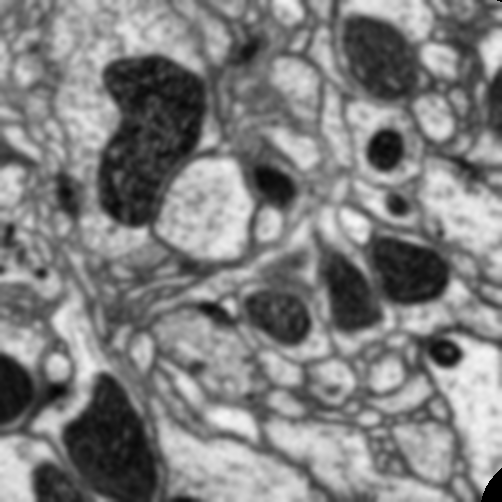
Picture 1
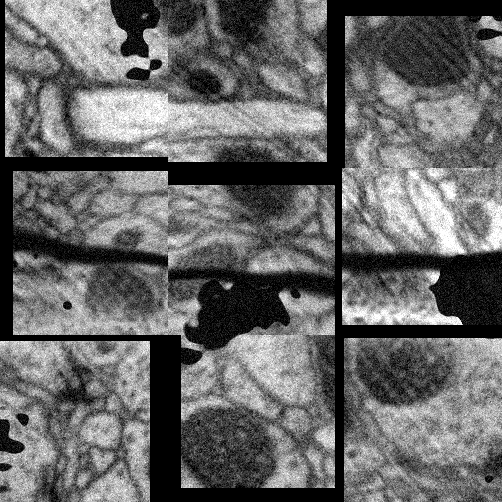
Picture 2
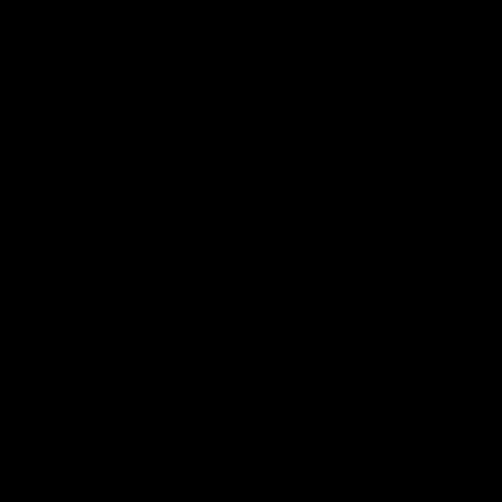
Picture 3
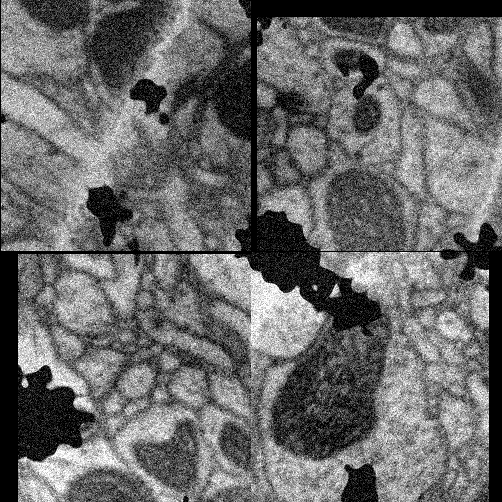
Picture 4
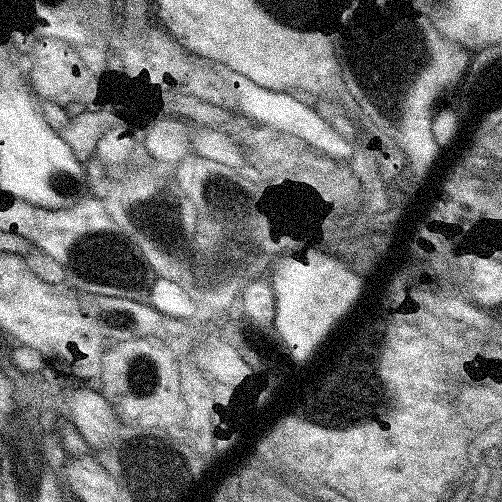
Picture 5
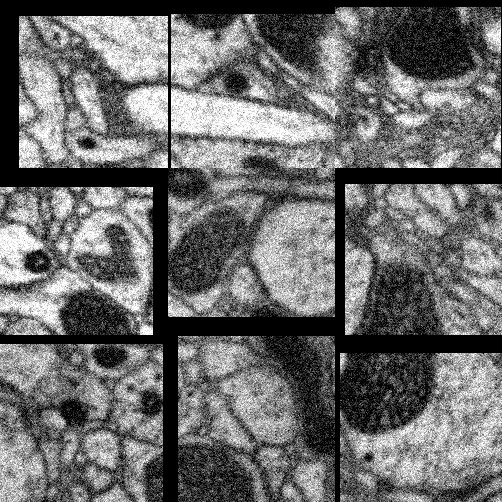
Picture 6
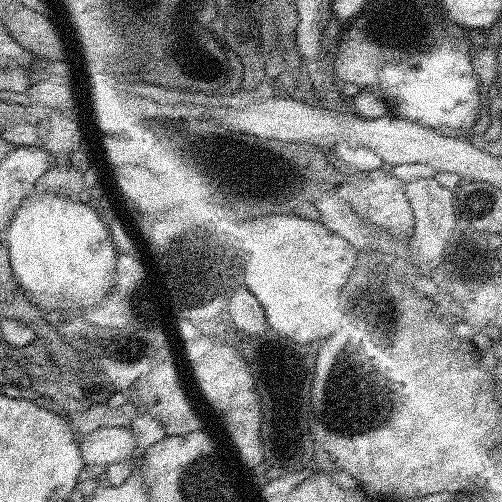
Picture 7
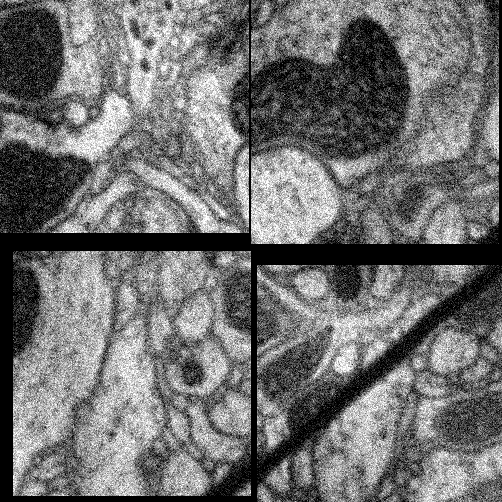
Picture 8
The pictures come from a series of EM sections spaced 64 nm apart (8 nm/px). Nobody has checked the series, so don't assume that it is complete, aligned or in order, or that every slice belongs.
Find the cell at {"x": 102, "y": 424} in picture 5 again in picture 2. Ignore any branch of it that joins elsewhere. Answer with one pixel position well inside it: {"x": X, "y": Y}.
{"x": 101, "y": 430}

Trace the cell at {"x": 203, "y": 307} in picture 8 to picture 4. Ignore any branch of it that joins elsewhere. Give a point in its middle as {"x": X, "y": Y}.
{"x": 230, "y": 395}

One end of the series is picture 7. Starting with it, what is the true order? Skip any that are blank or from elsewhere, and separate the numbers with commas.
7, 2, 6, 4, 5, 1, 8

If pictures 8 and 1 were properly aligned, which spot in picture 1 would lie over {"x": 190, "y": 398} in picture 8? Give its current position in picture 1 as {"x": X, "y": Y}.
{"x": 349, "y": 400}

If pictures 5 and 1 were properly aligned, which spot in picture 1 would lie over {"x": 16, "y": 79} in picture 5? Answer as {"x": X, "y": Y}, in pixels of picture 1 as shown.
{"x": 475, "y": 450}

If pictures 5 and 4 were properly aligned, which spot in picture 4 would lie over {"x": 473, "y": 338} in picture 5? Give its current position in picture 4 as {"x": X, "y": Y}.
{"x": 466, "y": 357}

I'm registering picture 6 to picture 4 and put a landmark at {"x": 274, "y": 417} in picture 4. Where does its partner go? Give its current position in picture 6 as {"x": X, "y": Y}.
{"x": 346, "y": 405}

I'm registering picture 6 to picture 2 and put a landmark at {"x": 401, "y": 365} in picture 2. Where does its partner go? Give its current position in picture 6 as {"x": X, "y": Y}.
{"x": 376, "y": 394}

